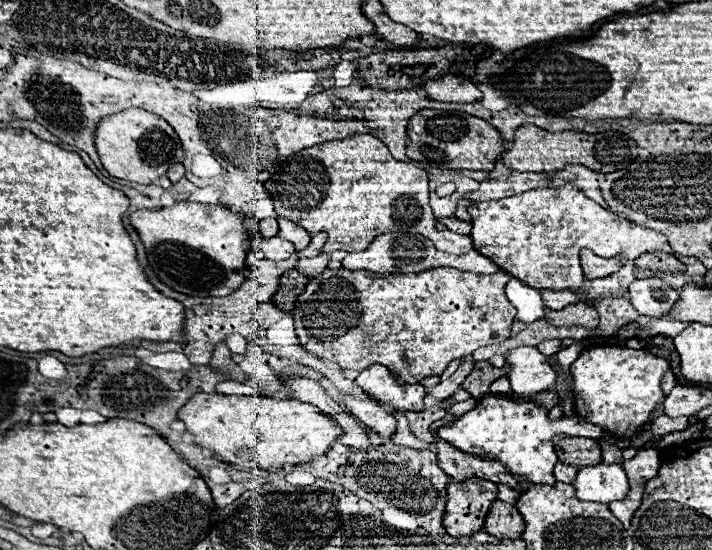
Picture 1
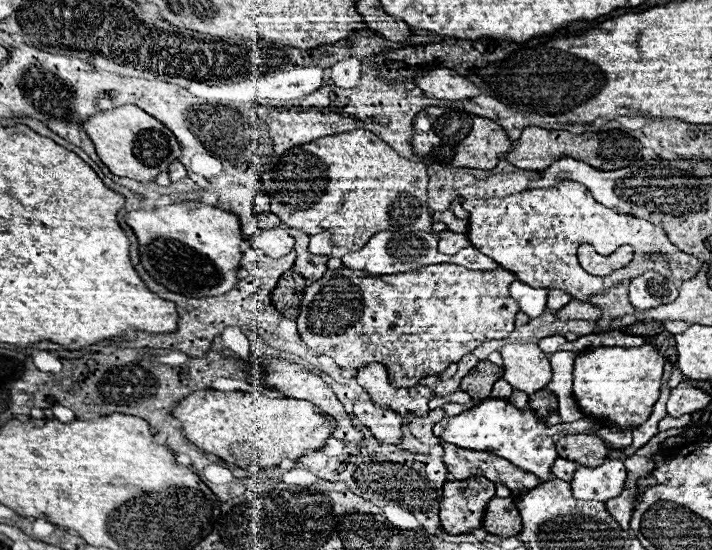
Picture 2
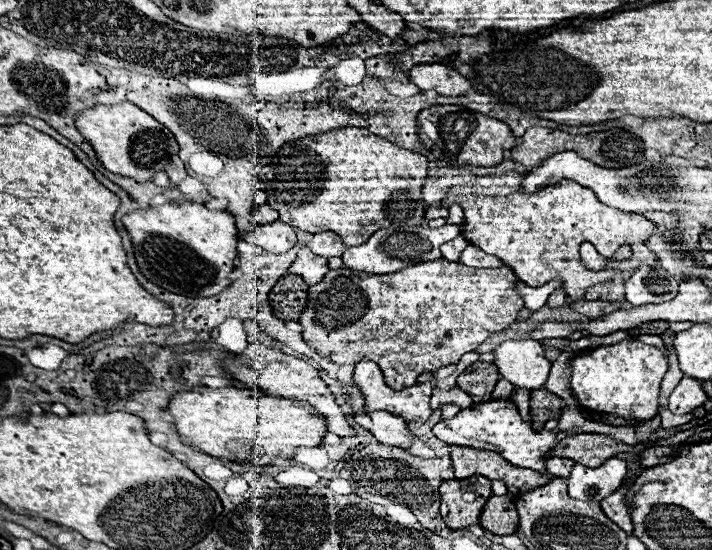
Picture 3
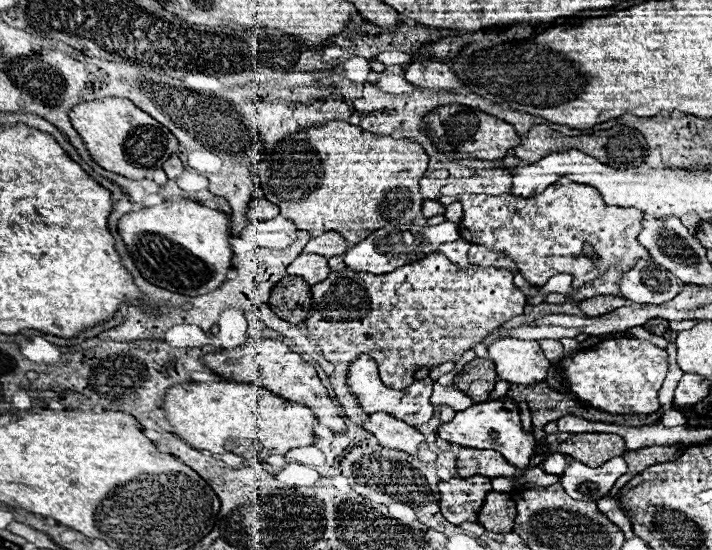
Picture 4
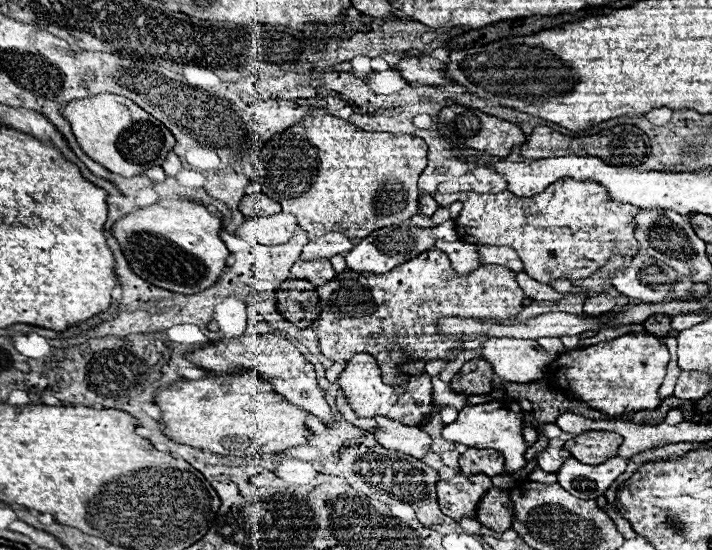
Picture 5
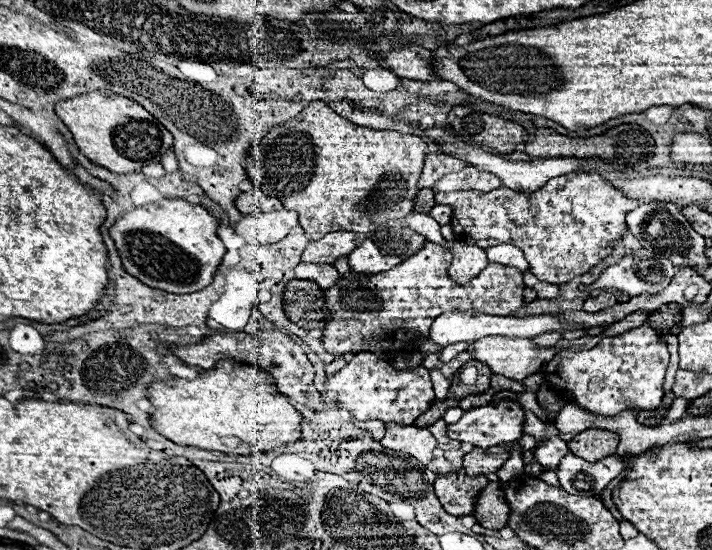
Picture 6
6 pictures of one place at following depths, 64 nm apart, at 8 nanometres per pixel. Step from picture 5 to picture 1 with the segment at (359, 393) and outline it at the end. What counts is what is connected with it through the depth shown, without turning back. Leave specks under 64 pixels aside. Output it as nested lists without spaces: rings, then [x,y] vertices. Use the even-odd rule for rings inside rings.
[[[372,364],[362,370],[356,384],[380,404],[390,404],[396,412],[424,410],[424,396],[428,394],[420,384],[398,384],[396,376],[380,364]]]

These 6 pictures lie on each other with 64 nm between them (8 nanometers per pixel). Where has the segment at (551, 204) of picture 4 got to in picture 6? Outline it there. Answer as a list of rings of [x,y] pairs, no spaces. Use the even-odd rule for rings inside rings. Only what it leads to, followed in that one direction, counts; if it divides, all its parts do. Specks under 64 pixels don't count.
[[[598,174],[558,176],[542,190],[524,194],[502,186],[494,192],[436,192],[436,204],[454,208],[452,228],[458,242],[490,248],[498,244],[518,246],[532,264],[532,274],[542,282],[566,284],[574,276],[590,272],[600,260],[610,256],[612,242],[628,234],[626,214],[638,208],[636,200],[626,200],[610,188]]]

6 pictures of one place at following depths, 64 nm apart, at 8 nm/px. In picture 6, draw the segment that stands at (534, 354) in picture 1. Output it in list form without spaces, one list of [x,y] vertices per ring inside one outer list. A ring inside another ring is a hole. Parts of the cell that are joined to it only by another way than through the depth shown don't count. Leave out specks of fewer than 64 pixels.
[[[486,336],[472,342],[468,352],[474,352],[476,360],[482,360],[494,374],[522,382],[530,374],[544,370],[556,354],[552,348],[540,348],[528,338],[510,336]]]

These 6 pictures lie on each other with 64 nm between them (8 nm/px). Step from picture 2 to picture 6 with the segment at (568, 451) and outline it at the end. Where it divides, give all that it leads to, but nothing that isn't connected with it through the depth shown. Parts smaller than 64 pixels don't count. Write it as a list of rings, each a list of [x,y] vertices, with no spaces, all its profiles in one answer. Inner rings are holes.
[[[586,430],[586,432],[576,434],[568,442],[568,448],[578,458],[598,462],[606,456],[614,456],[616,448],[618,448],[618,442],[620,442],[618,434],[614,434],[610,430]]]

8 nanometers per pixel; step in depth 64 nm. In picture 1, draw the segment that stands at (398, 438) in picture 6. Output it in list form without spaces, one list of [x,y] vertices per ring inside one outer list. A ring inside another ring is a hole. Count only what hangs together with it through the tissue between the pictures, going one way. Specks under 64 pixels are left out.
[[[342,396],[342,404],[348,408],[348,412],[358,418],[364,426],[368,426],[372,432],[376,432],[382,438],[392,438],[396,430],[396,420],[382,410],[382,406],[370,398],[356,400],[354,396]]]

